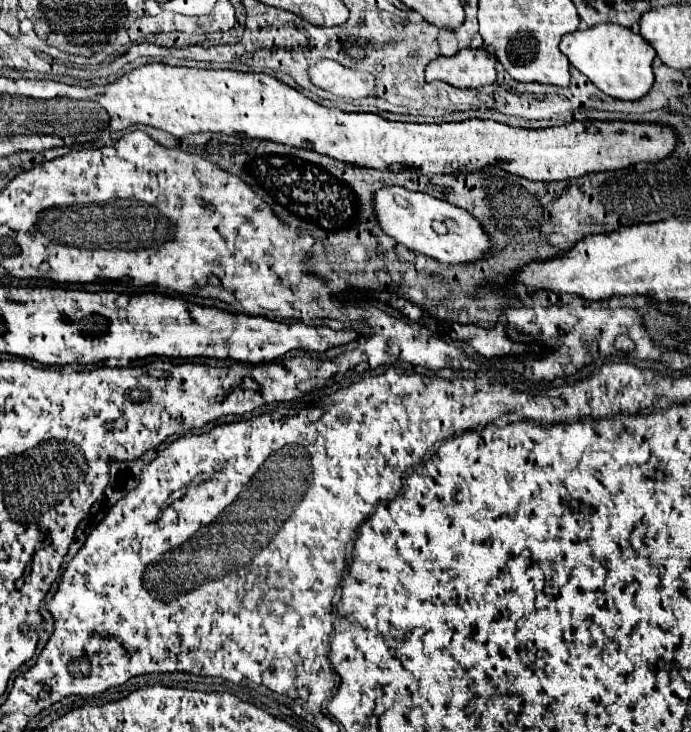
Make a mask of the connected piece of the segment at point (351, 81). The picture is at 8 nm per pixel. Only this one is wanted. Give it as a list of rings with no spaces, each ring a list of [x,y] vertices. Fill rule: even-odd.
[[[321,60],[309,68],[311,82],[335,96],[365,98],[375,90],[375,76],[371,72],[359,72],[341,66],[335,60]]]

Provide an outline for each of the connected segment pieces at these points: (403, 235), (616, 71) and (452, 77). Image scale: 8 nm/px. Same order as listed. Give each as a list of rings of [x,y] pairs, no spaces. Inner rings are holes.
[[[383,186],[373,194],[371,206],[375,212],[377,224],[387,236],[439,262],[449,262],[449,264],[475,262],[475,260],[481,260],[487,254],[487,250],[493,246],[491,238],[483,232],[481,224],[471,214],[467,214],[467,210],[457,208],[445,200],[433,198],[429,194],[419,194],[403,186]],[[401,200],[405,200],[407,204],[403,206]],[[433,222],[443,222],[447,226],[447,232],[437,234],[433,228]]]
[[[607,22],[565,34],[561,40],[561,52],[607,96],[619,100],[637,100],[645,96],[653,84],[655,50],[641,34],[635,34],[625,26]]]
[[[463,48],[453,56],[439,56],[425,68],[427,82],[443,80],[455,88],[479,88],[495,82],[495,54],[487,48]]]

